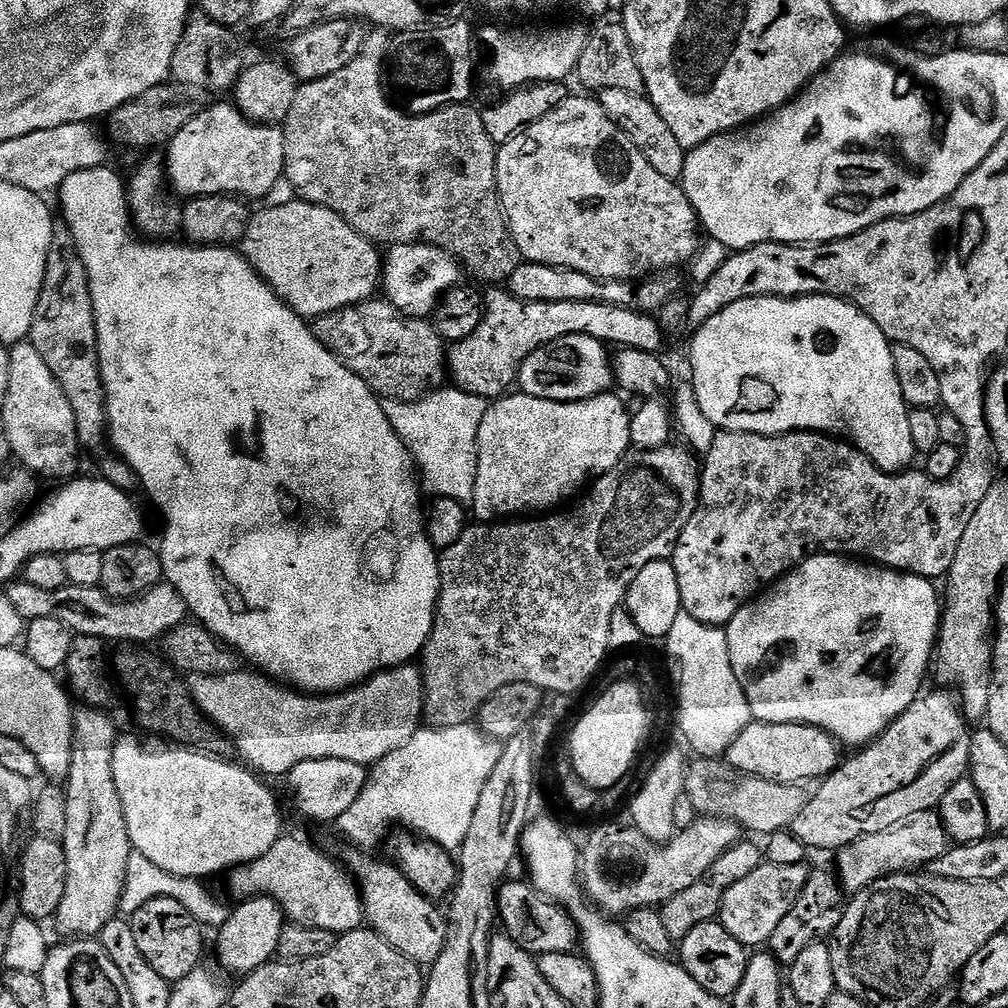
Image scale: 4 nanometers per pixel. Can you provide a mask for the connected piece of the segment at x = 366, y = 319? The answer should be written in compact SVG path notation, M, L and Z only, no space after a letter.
M373 298L371 300L363 300L361 304L355 304L349 308L343 308L325 316L319 316L314 321L314 331L318 342L322 342L322 346L326 346L326 350L330 350L330 354L334 354L334 358L338 358L342 362L342 366L346 366L354 374L358 374L358 378L362 378L362 382L366 382L366 386L370 386L372 391L384 400L420 400L424 396L427 396L429 392L439 389L445 383L446 342L437 334L436 325L428 320L419 320L413 316L402 315L393 304L388 303L387 299Z

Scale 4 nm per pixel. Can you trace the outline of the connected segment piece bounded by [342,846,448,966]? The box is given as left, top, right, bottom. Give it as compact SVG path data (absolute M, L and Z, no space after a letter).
M355 846L347 849L342 864L356 881L360 895L364 898L364 914L367 927L378 933L398 954L406 954L410 962L431 966L442 954L448 937L448 921L429 897L416 889L395 863L387 864L376 854L369 854Z

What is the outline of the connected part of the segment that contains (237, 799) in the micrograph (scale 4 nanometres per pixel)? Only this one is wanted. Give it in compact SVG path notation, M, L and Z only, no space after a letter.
M124 735L114 746L114 782L122 798L126 826L135 851L175 876L208 878L204 876L227 873L254 862L278 843L282 835L280 804L255 771L188 746L173 749L173 752L151 752L138 737Z

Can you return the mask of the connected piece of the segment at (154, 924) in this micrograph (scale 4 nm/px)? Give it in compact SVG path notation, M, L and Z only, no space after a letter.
M154 898L154 902L146 902L137 912L131 913L134 939L138 942L138 950L142 950L142 958L162 974L170 982L186 978L196 968L201 967L200 955L204 952L205 929L174 898Z

